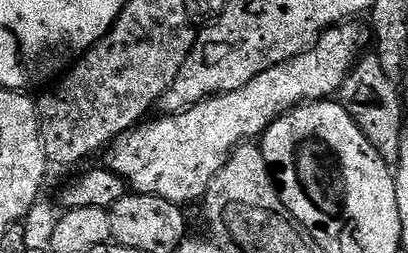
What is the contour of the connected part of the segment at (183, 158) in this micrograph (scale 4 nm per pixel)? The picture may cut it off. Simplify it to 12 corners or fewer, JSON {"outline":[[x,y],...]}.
{"outline":[[354,23],[236,91],[113,142],[133,192],[201,202],[230,154],[291,109],[333,98]]}

